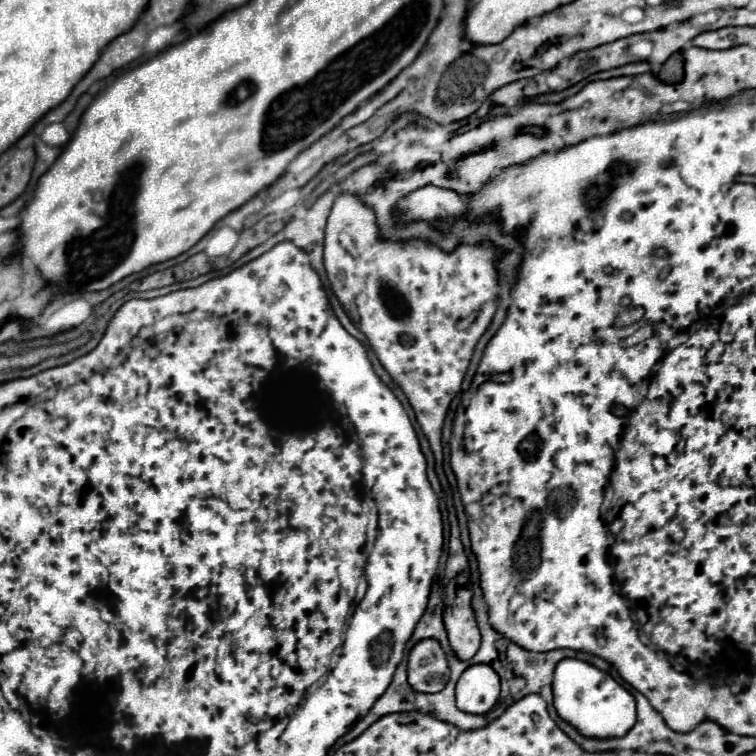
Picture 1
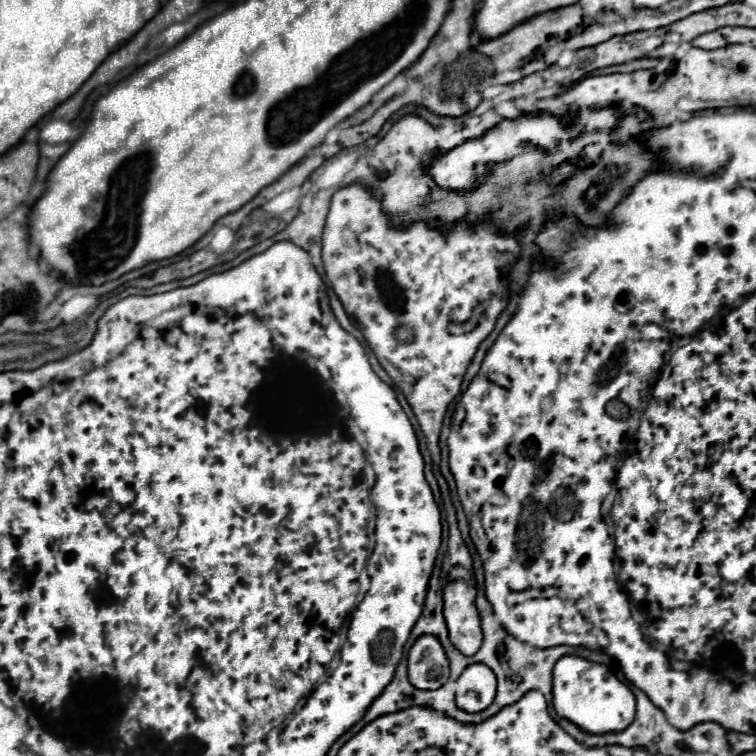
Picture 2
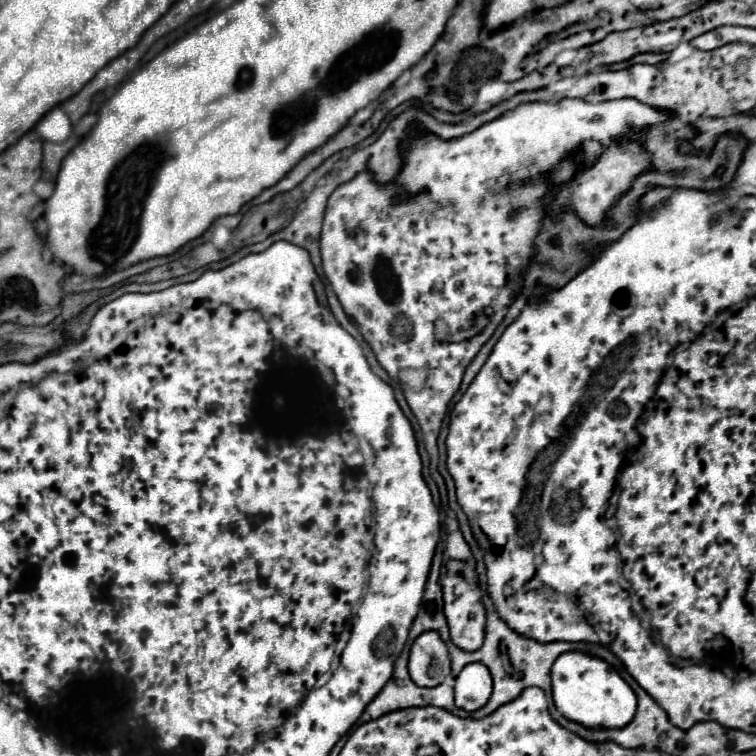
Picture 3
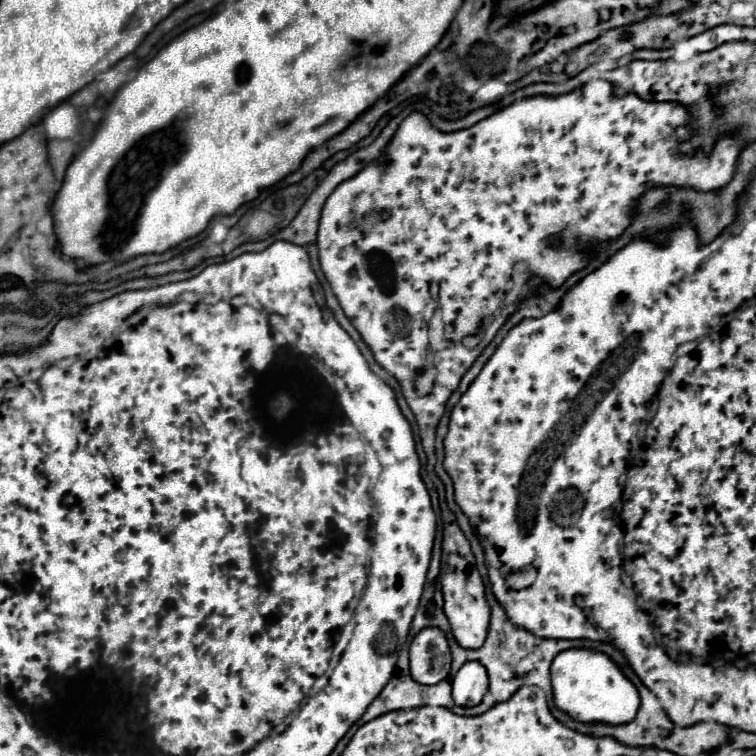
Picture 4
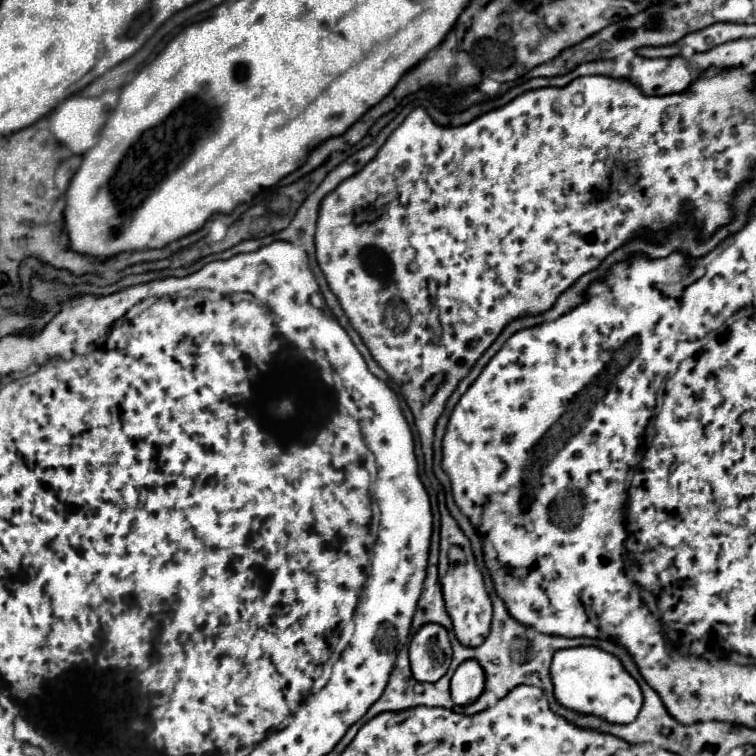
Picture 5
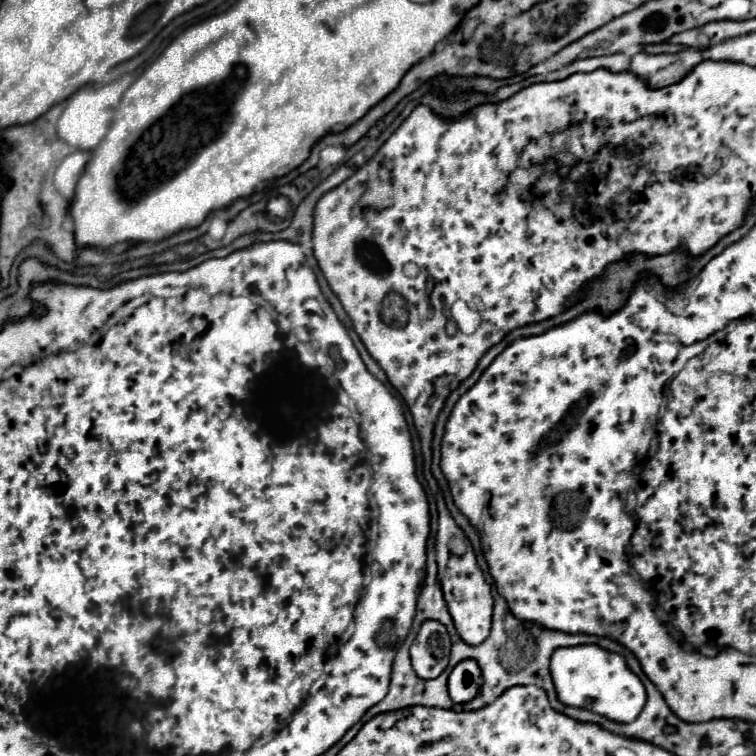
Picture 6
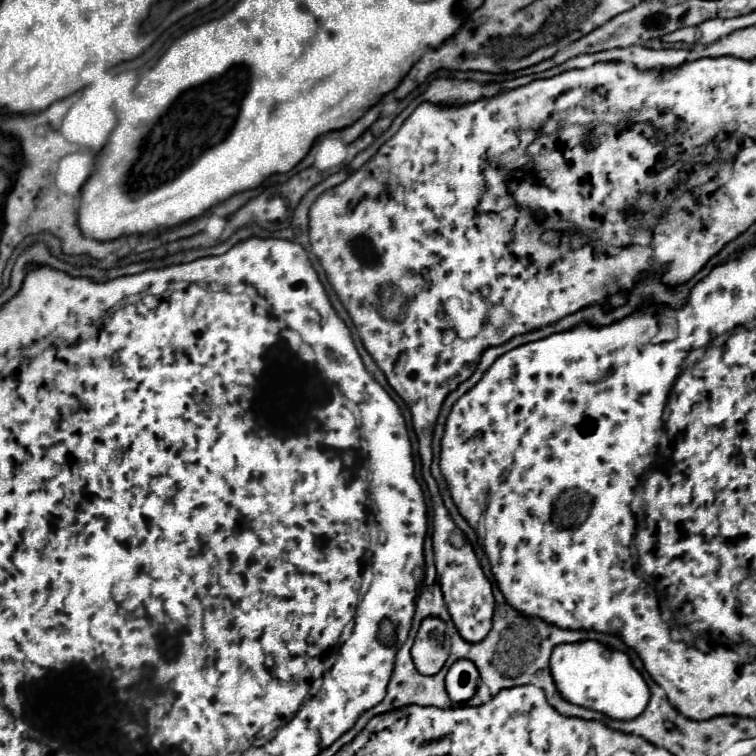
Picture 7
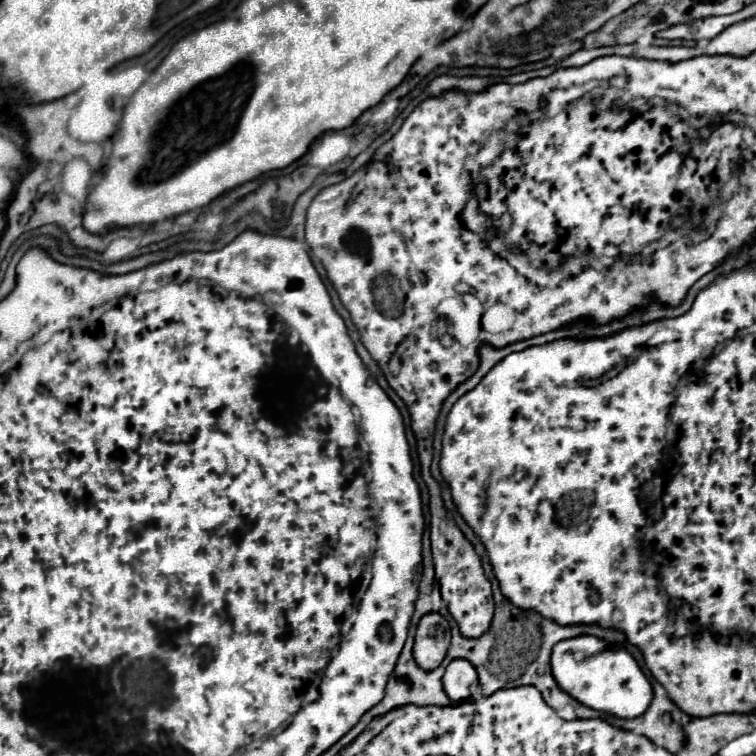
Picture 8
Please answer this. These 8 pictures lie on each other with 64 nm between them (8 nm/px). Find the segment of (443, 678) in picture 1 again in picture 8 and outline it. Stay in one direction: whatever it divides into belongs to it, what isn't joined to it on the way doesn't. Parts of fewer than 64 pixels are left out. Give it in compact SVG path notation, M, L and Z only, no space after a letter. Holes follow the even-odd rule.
M430 612L418 622L414 638L414 658L422 670L434 670L450 646L450 626L444 616Z

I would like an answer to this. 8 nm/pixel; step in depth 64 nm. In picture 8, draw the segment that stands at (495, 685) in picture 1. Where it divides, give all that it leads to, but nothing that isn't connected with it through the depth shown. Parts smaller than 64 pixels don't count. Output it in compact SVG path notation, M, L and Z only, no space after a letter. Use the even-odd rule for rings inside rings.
M452 660L444 672L442 684L452 702L462 702L476 692L478 676L468 660Z

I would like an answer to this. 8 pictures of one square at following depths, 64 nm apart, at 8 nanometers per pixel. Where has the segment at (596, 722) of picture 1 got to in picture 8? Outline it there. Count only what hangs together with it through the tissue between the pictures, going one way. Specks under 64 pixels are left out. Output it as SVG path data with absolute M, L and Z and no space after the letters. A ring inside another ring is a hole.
M576 636L560 640L552 648L552 676L558 686L588 708L610 712L618 718L636 718L652 702L652 686L632 654L616 644L596 636Z

